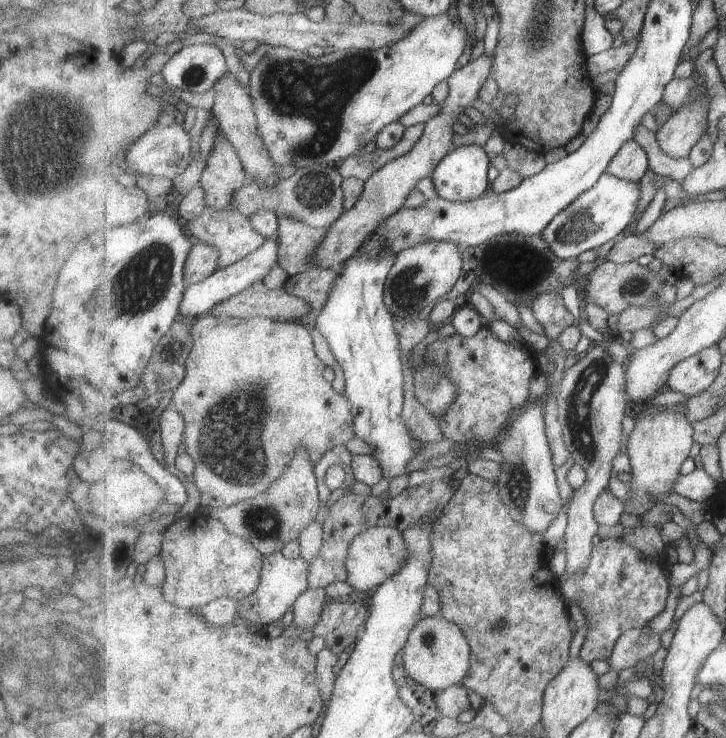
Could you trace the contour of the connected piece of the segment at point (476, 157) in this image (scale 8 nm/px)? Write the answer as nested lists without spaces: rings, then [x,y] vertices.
[[[464,145],[453,148],[450,154],[437,166],[431,176],[438,194],[449,201],[471,201],[479,199],[491,190],[489,168],[490,154],[481,145]]]

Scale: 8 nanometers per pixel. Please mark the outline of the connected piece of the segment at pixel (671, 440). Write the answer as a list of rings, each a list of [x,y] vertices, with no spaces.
[[[666,408],[655,415],[639,414],[636,426],[628,438],[627,452],[632,466],[632,480],[627,486],[630,495],[624,502],[626,513],[643,517],[660,503],[659,498],[674,493],[683,464],[689,459],[694,442],[694,426],[682,409]]]

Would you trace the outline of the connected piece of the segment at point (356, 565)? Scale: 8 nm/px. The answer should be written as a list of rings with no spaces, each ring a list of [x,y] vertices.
[[[372,527],[363,532],[351,546],[346,583],[358,592],[381,587],[387,579],[398,574],[408,564],[410,550],[403,534],[396,527]]]

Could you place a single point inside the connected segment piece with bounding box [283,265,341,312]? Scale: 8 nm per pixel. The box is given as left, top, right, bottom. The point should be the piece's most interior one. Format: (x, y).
(314, 286)

